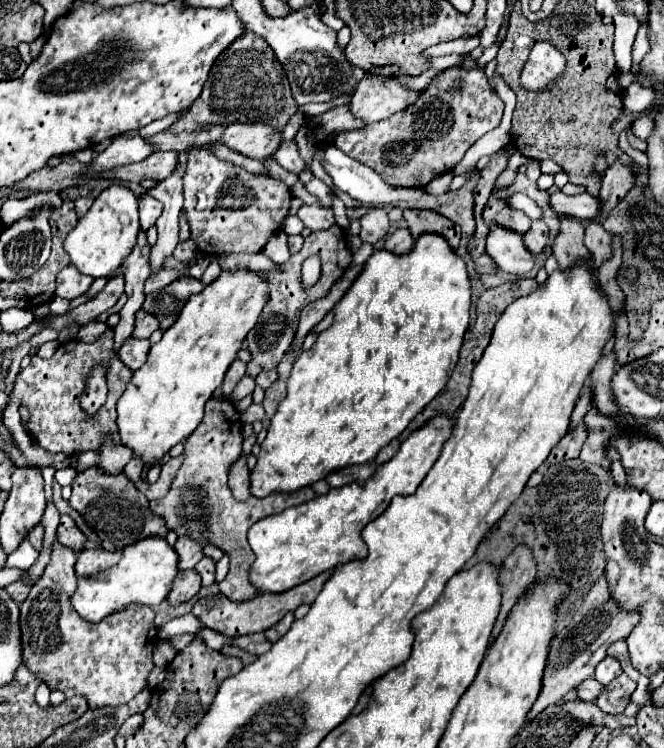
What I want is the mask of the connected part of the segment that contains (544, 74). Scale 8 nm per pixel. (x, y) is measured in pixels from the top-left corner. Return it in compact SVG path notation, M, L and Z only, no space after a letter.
M538 42L529 55L527 65L523 67L521 83L527 89L547 87L559 73L563 73L565 57L549 42Z

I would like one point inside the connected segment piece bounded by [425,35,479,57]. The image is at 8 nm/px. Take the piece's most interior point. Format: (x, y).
(463, 46)

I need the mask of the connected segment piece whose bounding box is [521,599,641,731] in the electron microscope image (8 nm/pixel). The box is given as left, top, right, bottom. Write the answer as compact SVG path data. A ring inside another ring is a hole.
M609 599L603 605L599 605L597 609L589 611L573 629L565 629L561 631L549 647L549 657L547 657L547 665L545 665L545 673L543 673L543 685L541 685L541 693L537 697L537 701L533 703L525 725L521 727L521 731L549 705L555 705L563 699L563 695L567 691L573 689L573 685L579 685L579 681L587 679L593 675L595 667L599 661L605 659L605 651L611 643L615 643L617 639L625 639L633 627L639 623L641 617L641 607L627 611L623 605L619 605L617 601Z

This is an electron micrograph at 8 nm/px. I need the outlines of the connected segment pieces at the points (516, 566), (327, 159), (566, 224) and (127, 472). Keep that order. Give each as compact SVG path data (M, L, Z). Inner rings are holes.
M515 549L511 557L503 565L501 571L501 611L495 623L495 629L491 633L491 643L501 633L501 627L511 613L513 605L519 601L523 593L529 591L529 585L535 583L535 565L531 565L531 553L527 549Z
M327 145L327 147L319 147L317 149L323 167L327 169L327 173L333 177L335 187L341 189L343 193L349 193L351 197L359 199L365 207L383 207L383 205L397 205L401 201L419 201L423 195L423 189L401 189L401 187L391 187L387 185L373 169L369 169L367 165L363 165L361 161L341 153L335 145Z
M561 217L561 233L553 241L553 255L559 263L559 269L569 269L575 259L585 259L587 249L583 245L583 221L573 221L571 217Z
M131 459L131 461L125 465L125 469L123 469L123 475L125 475L131 483L137 483L137 481L141 479L141 473L143 473L143 465L139 465L139 461L135 461L135 459Z

